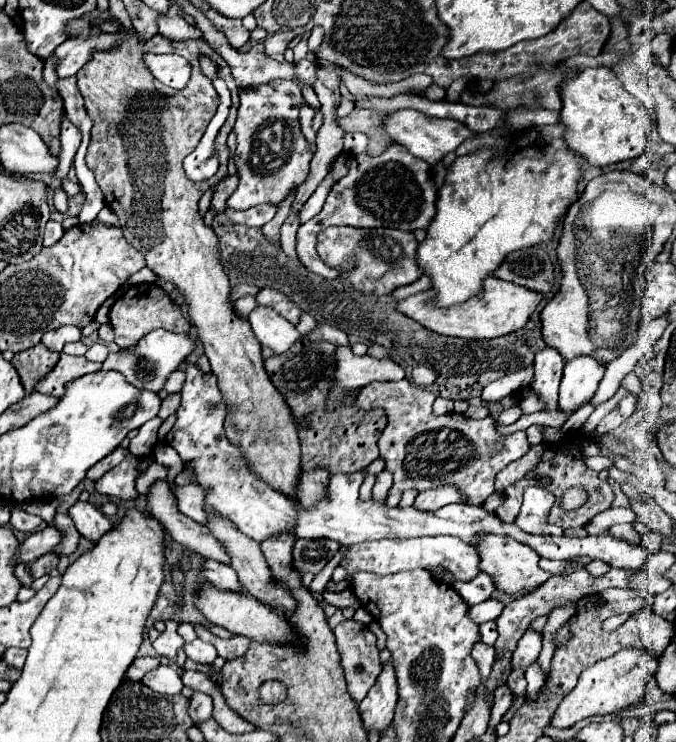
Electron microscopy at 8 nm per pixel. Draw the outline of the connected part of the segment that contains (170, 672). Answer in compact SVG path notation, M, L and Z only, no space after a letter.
M160 665L158 669L154 669L152 673L148 673L144 679L142 679L144 685L148 685L152 691L156 693L162 693L162 695L176 695L182 691L184 683L180 679L180 673L174 671L172 667L164 667Z

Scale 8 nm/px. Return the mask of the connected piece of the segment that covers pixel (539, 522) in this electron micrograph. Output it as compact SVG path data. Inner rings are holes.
M530 486L524 491L524 505L516 517L516 525L526 533L540 535L562 535L562 529L548 523L548 513L556 497L543 487Z

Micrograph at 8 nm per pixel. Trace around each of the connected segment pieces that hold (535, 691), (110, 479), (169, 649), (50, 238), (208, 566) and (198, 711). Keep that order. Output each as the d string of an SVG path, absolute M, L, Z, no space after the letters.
M536 663L526 669L526 681L528 681L526 703L532 703L532 701L536 701L536 697L540 695L540 689L544 687L544 673L540 671L540 667Z
M130 455L118 467L110 469L102 479L96 481L96 491L116 499L134 499L138 493L134 489L134 479L138 477L138 459Z
M175 620L165 621L165 630L160 633L160 637L152 643L156 653L160 657L170 657L174 659L176 657L176 651L182 647L182 637L178 635L178 627L180 623Z
M48 221L44 231L44 247L52 247L64 235L64 227L58 221Z
M206 559L202 563L202 569L204 569L206 579L212 581L214 587L224 589L224 591L232 591L232 593L244 593L244 587L240 587L238 575L230 565L220 565L218 561Z
M196 691L190 697L190 717L196 725L200 725L212 717L212 699L206 693Z

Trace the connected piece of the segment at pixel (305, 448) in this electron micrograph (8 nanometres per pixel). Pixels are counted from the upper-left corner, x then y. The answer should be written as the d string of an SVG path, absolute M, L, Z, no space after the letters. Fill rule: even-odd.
M298 339L290 351L268 357L264 367L276 389L284 395L294 417L308 419L308 425L300 429L304 471L328 469L330 475L356 473L366 469L378 457L378 439L386 425L382 409L360 411L354 407L354 403L344 407L340 401L334 413L326 413L324 403L328 395L328 377L334 369L334 345Z

